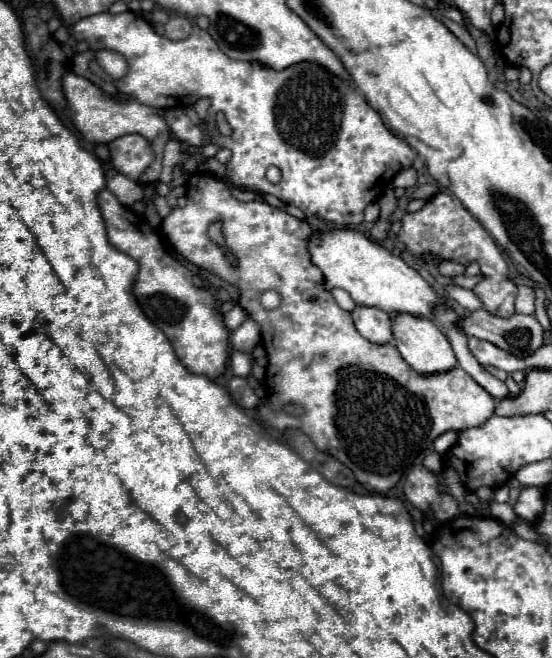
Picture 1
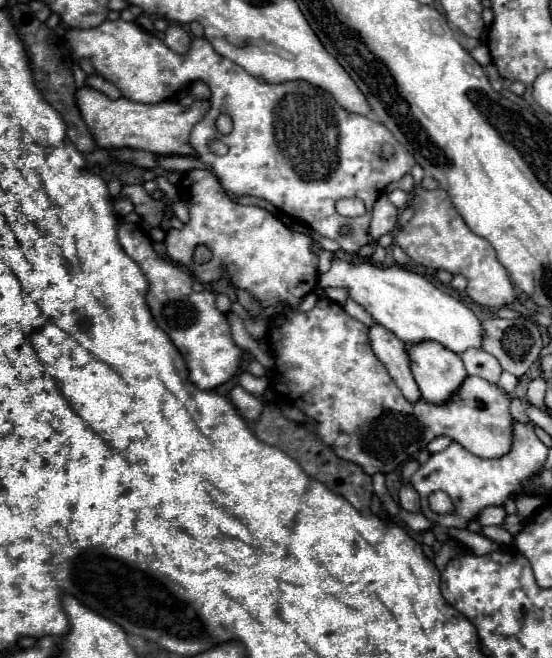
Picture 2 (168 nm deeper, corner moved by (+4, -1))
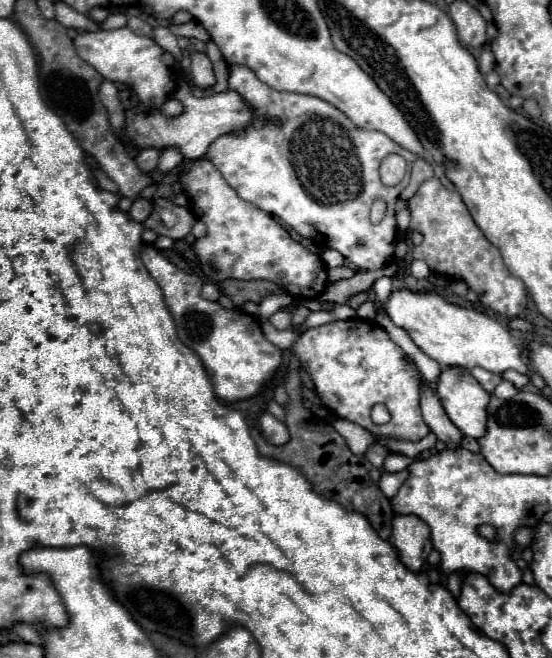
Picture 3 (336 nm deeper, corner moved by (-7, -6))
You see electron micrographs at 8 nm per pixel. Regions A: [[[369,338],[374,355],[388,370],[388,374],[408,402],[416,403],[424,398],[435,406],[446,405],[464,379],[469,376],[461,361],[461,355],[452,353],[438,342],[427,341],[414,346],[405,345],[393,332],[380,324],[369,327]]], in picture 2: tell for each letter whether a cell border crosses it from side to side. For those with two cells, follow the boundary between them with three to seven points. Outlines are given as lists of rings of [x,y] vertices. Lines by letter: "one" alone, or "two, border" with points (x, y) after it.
A: two, border (406, 345), (405, 349), (408, 355), (411, 374), (423, 397)

